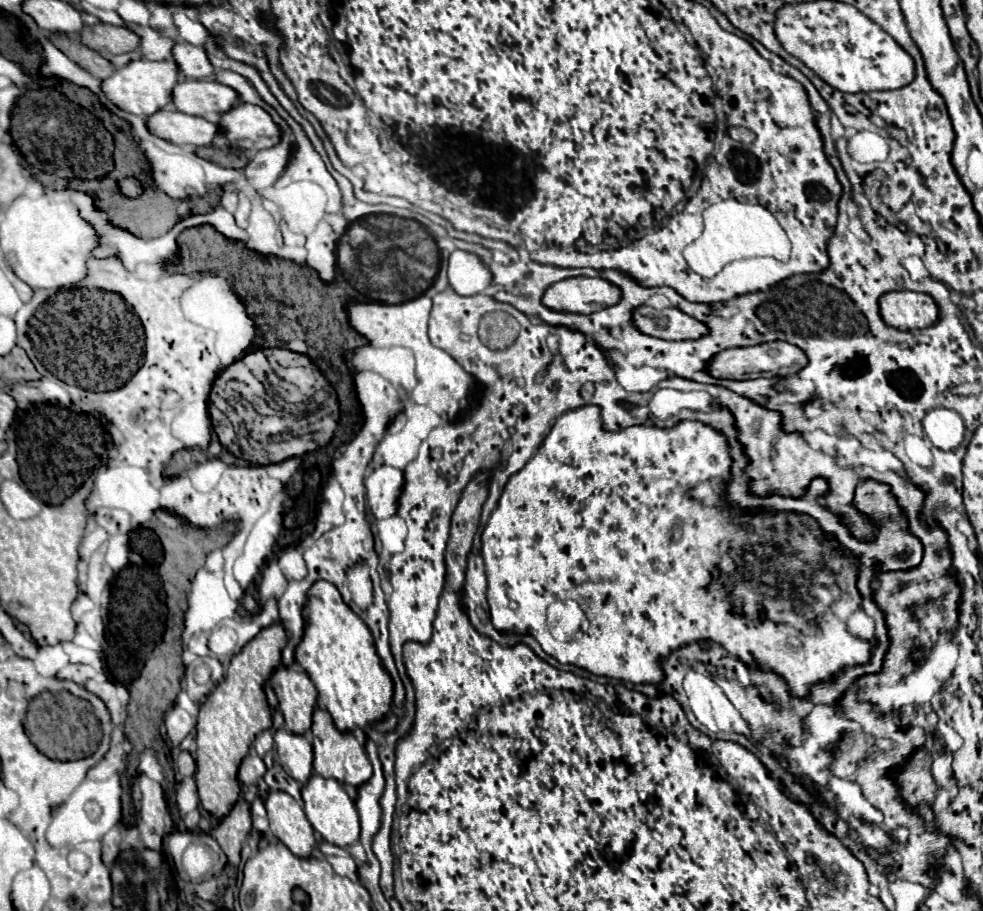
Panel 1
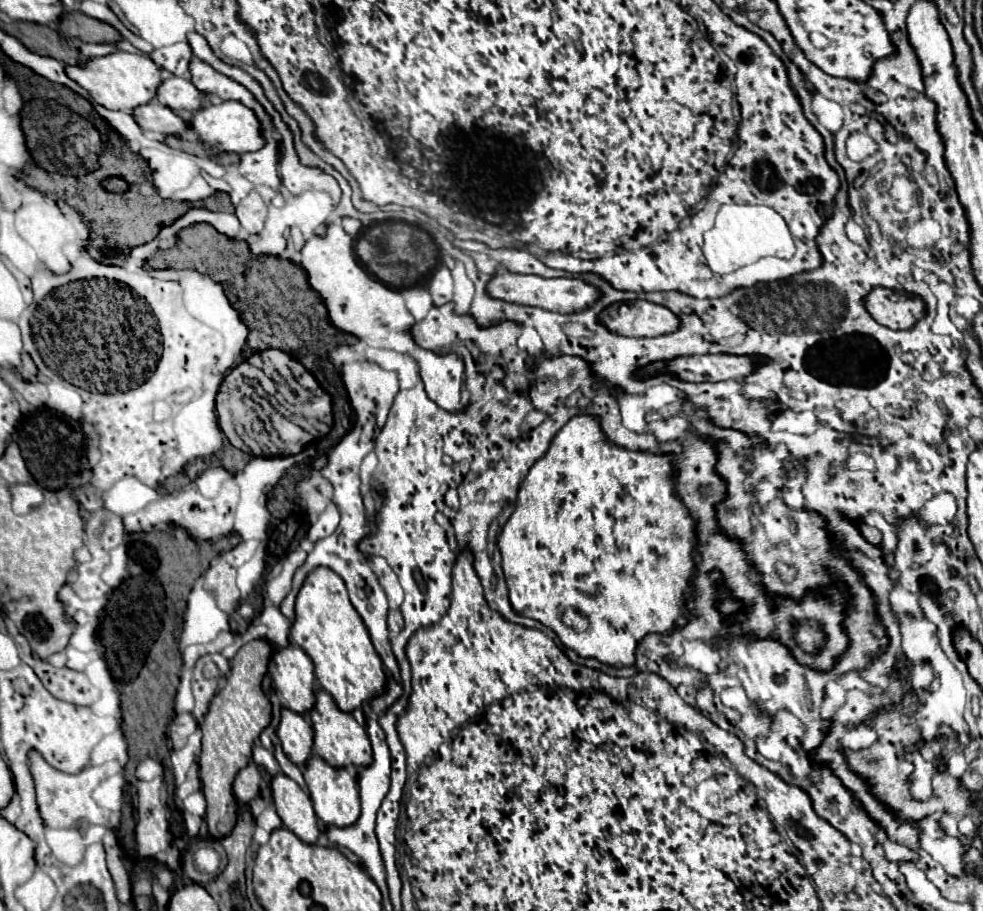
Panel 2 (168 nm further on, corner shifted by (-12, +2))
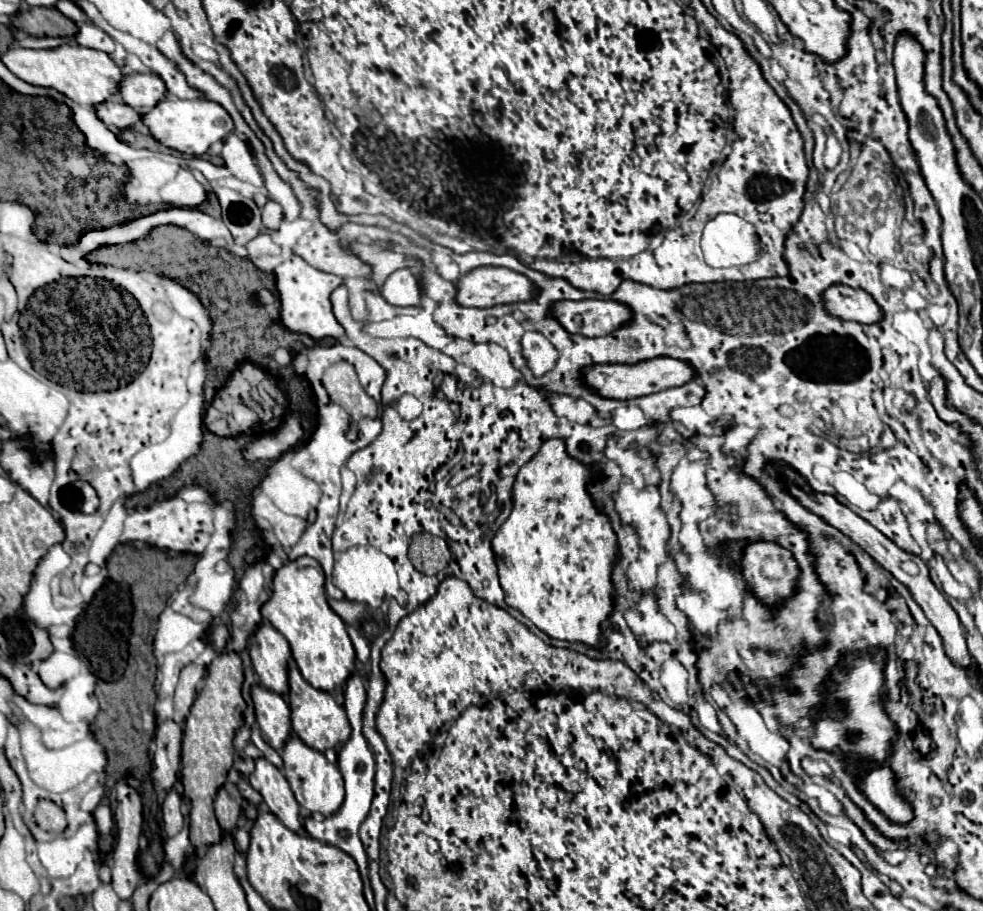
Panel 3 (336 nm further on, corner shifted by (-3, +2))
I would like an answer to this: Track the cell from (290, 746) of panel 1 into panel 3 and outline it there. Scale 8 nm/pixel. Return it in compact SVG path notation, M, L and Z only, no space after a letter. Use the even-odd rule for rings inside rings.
M261 684L251 686L251 698L255 704L255 718L265 742L271 744L275 750L281 750L291 734L289 704L283 696L273 690L267 690Z

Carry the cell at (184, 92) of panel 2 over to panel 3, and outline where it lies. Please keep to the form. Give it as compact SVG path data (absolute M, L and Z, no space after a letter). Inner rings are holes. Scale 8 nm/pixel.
M125 74L119 82L121 100L133 110L149 112L165 96L165 84L155 74Z

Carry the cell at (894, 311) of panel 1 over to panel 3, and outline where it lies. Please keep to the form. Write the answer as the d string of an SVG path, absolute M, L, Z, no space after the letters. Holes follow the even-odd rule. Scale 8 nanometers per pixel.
M837 284L823 290L821 298L823 298L825 312L841 320L873 324L883 318L881 308L865 290L855 290L855 288Z

